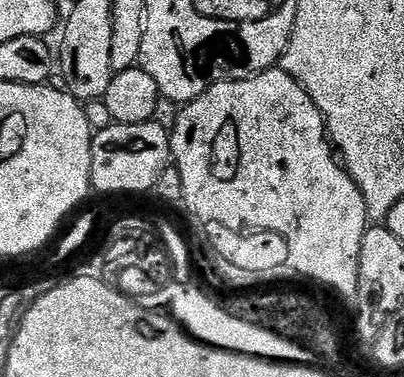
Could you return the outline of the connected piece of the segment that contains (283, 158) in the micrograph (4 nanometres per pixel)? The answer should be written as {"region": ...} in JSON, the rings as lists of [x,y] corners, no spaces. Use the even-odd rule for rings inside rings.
{"region":[[[274,68],[265,70],[262,74],[257,74],[254,78],[247,80],[220,82],[207,88],[207,92],[203,92],[196,100],[188,103],[180,111],[178,122],[171,132],[171,162],[175,170],[177,166],[177,174],[181,177],[181,194],[185,197],[185,206],[190,210],[190,215],[196,216],[203,213],[206,216],[221,217],[227,223],[228,228],[233,230],[241,230],[245,227],[276,228],[284,233],[286,239],[289,239],[292,251],[295,252],[292,261],[296,267],[307,274],[313,274],[321,280],[327,280],[327,282],[339,286],[351,297],[357,295],[353,288],[358,288],[359,251],[362,247],[363,236],[369,226],[366,202],[353,178],[336,158],[332,143],[327,135],[325,120],[319,112],[318,106],[311,100],[310,94],[285,70]],[[224,194],[229,194],[229,202],[223,202]]]}

